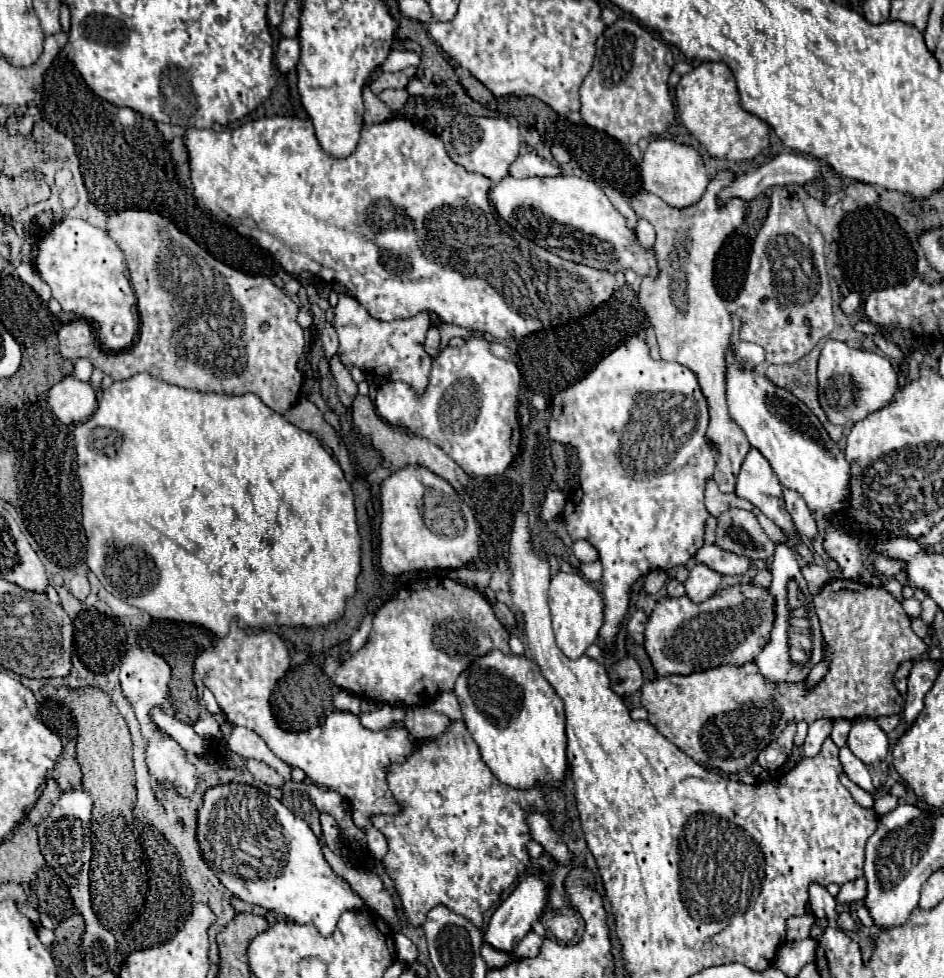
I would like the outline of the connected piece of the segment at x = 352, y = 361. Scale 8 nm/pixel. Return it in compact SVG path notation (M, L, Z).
M340 295L334 307L334 327L340 339L338 357L346 367L360 367L380 377L390 377L390 381L402 381L410 385L418 395L428 387L428 375L432 369L432 357L424 349L424 337L430 329L430 315L426 311L410 319L378 321L350 295Z

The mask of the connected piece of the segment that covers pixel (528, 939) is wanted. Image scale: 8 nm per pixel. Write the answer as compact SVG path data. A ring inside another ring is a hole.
M530 931L516 947L514 957L536 957L540 953L540 945L542 945L542 937L536 935L534 931Z

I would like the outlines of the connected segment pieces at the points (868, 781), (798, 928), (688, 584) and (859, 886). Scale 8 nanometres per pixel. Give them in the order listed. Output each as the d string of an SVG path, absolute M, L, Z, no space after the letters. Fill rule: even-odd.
M848 747L840 749L840 761L842 761L844 773L848 775L850 781L854 781L858 787L868 791L870 795L876 795L876 787L872 785L872 777L868 773L868 767Z
M812 914L792 916L786 921L786 941L800 941L810 937L810 930L815 923Z
M696 563L690 569L690 575L684 581L684 587L686 587L686 595L694 603L702 603L702 601L706 601L708 597L712 597L718 591L720 583L722 583L722 575L720 573L712 571L704 563Z
M864 877L854 879L852 883L844 883L840 893L836 895L838 903L852 903L852 901L862 901L864 899Z

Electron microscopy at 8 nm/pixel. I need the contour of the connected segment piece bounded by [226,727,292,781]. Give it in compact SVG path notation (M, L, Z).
M234 727L230 737L228 737L228 749L238 753L244 759L256 759L262 761L266 765L270 765L276 773L280 773L286 781L292 781L292 767L288 763L284 763L282 759L278 759L272 749L264 743L264 739L260 735L256 735L250 729L244 727Z

